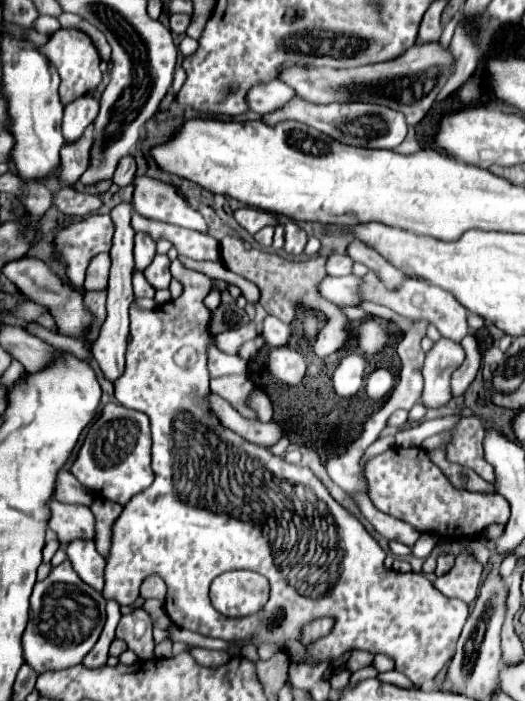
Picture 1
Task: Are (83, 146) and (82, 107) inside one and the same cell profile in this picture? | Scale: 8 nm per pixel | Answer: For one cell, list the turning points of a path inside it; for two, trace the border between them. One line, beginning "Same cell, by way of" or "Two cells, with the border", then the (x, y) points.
Two cells, with the border (65, 144), (73, 144), (74, 141), (79, 140), (79, 138), (82, 136), (82, 133), (85, 133), (85, 130), (89, 128), (91, 124), (93, 124)

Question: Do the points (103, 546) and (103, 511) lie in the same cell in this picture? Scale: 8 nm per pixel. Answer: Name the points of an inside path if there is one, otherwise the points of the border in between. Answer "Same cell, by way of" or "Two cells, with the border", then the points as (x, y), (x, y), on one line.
Same cell, by way of (105, 526)

